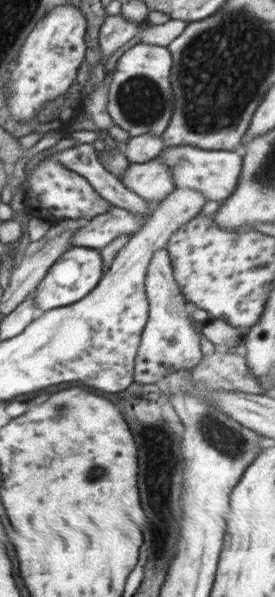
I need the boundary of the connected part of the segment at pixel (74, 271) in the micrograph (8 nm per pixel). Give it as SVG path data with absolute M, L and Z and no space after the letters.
M76 246L67 249L47 271L41 283L35 288L33 304L41 310L69 306L87 296L103 278L103 259L98 249Z

